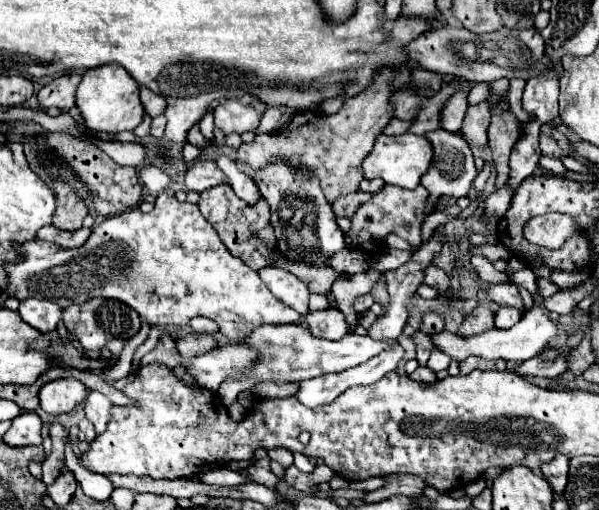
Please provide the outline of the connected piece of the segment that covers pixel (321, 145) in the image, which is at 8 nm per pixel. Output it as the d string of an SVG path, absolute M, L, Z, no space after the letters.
M390 69L380 71L374 77L374 85L360 93L358 97L346 99L336 115L322 115L316 111L298 113L284 131L256 135L252 143L243 143L239 147L237 160L253 169L261 169L276 159L286 159L294 165L298 163L306 165L320 179L320 187L328 203L332 203L338 195L358 191L358 183L364 179L362 161L370 153L376 137L392 119L392 107L388 105L392 95L390 91L392 75L394 71Z

